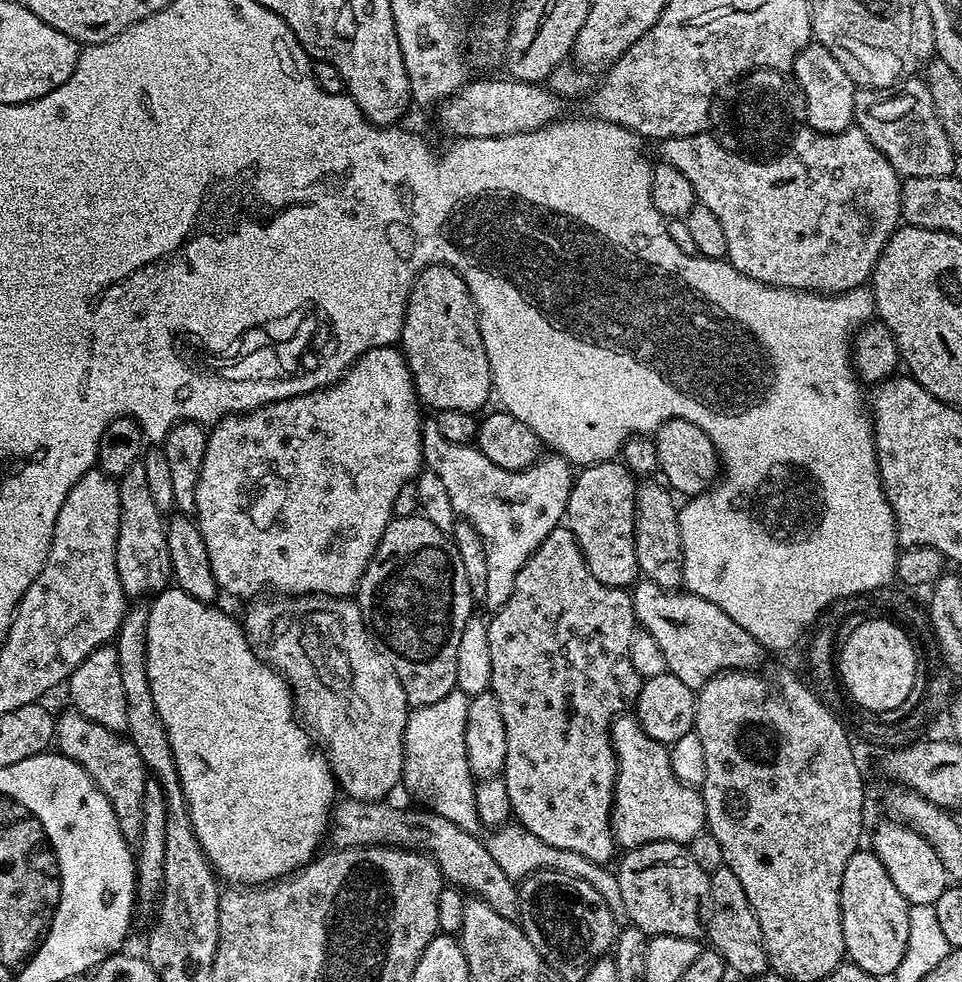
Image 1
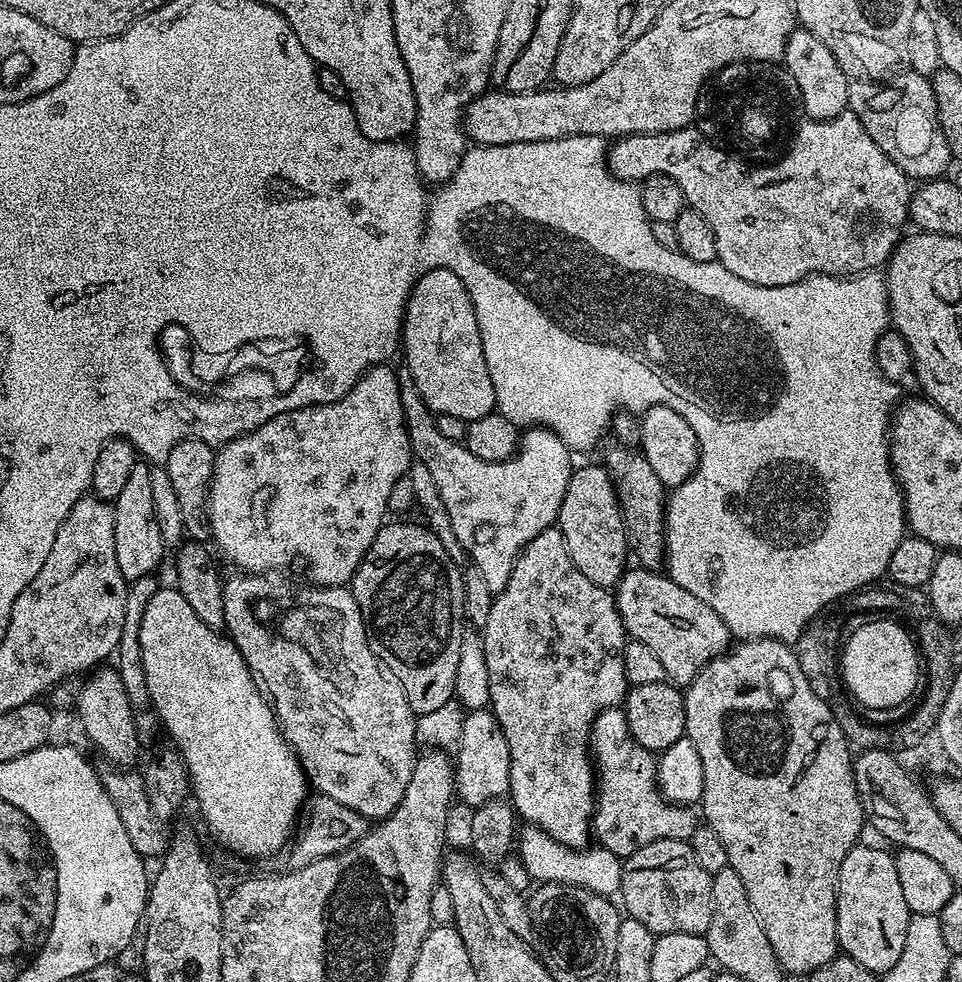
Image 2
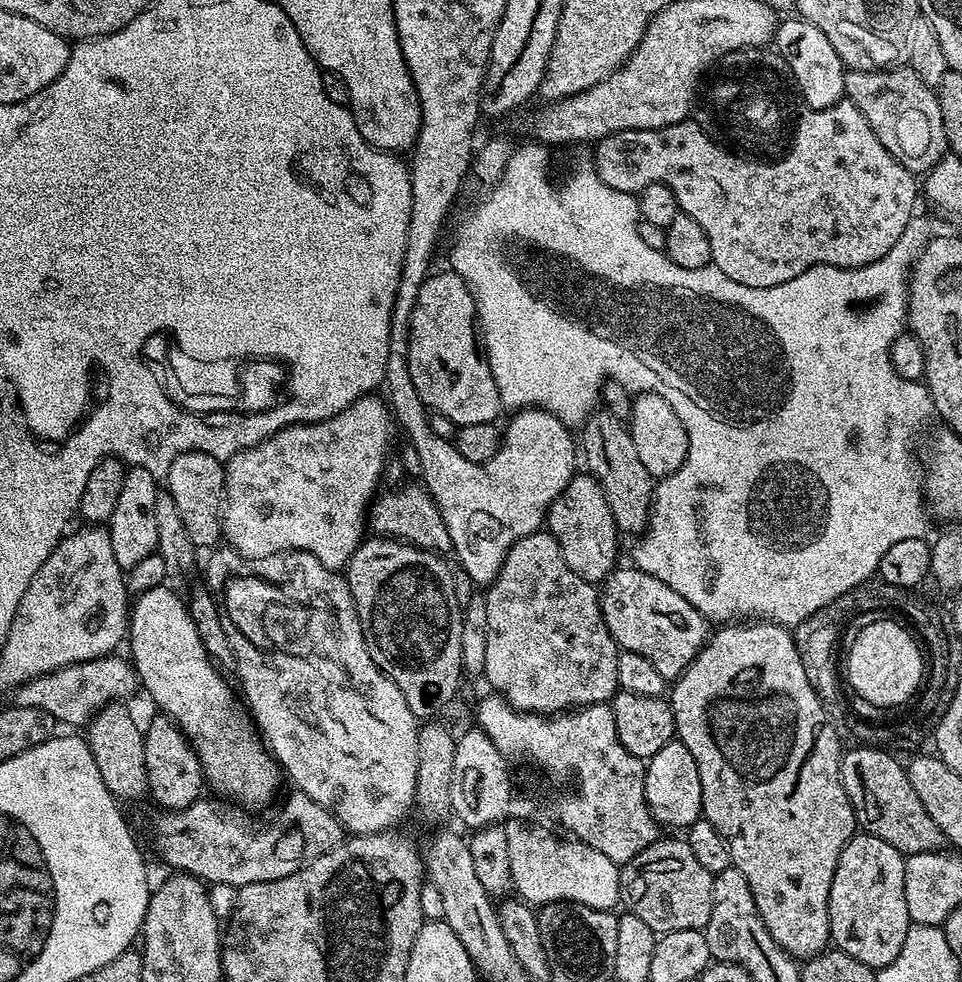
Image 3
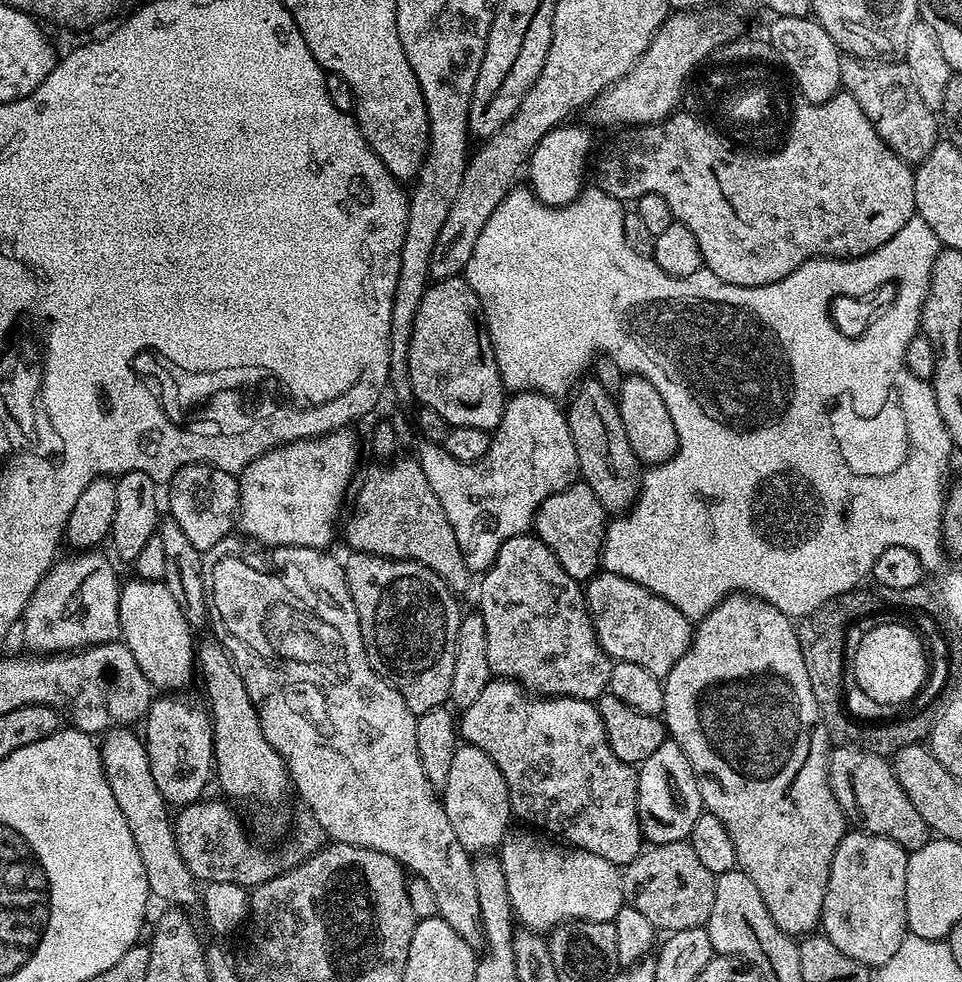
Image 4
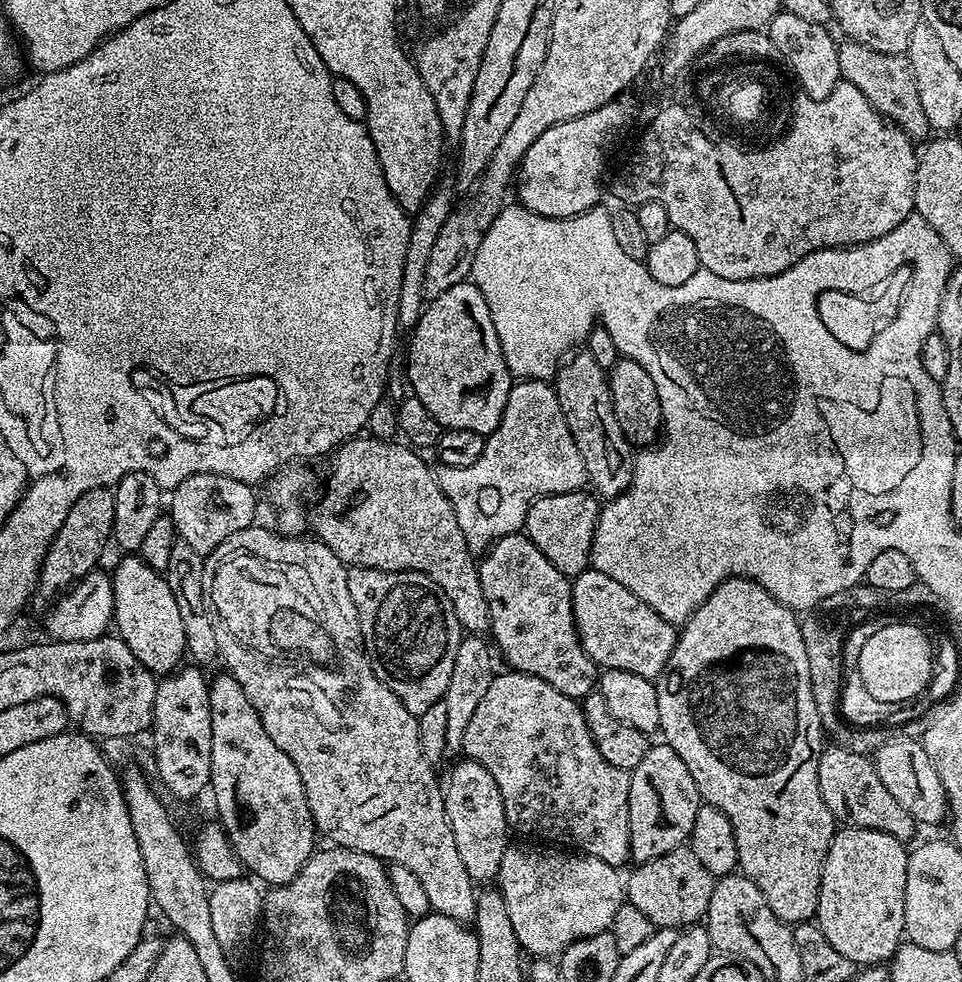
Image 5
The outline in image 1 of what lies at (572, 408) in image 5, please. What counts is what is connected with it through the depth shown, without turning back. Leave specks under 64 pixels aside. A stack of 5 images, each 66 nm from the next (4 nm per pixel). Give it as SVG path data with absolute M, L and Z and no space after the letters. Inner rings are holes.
M644 482L636 489L636 557L641 573L658 586L676 590L684 582L684 559L680 534L681 513L676 512L673 493L663 483Z

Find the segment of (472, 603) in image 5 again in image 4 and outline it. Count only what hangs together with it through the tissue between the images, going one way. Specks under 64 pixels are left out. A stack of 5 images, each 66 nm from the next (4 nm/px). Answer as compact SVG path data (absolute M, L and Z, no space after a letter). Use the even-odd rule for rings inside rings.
M400 459L372 462L364 477L362 472L355 489L352 513L349 516L347 513L342 524L342 540L344 536L352 552L369 552L391 560L418 562L434 570L434 574L442 577L453 592L463 594L468 588L470 573L462 558L462 550L458 550L454 526L450 526L450 518L446 518L438 494L430 490L430 482L426 482L419 459Z

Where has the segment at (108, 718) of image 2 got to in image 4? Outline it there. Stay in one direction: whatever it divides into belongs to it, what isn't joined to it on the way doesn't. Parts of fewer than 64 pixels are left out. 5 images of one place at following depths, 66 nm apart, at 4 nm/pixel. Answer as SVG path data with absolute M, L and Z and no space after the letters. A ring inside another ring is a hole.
M125 726L111 728L109 732L103 733L98 747L106 782L110 782L110 791L118 802L118 810L122 810L126 826L130 826L130 834L134 834L134 846L138 846L142 866L146 866L149 893L155 899L157 896L158 899L165 900L168 906L188 910L195 900L197 903L198 881L190 874L186 862L182 862L178 854L176 835L172 830L174 820L170 815L169 805L165 804L162 794L158 794L154 774L150 774L150 758L144 749L144 741L132 731L131 727Z

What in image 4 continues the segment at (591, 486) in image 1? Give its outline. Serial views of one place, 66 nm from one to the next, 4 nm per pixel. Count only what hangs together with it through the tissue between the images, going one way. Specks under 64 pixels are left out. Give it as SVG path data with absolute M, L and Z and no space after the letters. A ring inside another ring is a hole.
M583 482L571 484L564 492L550 494L538 506L534 521L534 534L558 558L562 570L570 578L587 582L601 567L600 551L604 548L606 513L598 494Z

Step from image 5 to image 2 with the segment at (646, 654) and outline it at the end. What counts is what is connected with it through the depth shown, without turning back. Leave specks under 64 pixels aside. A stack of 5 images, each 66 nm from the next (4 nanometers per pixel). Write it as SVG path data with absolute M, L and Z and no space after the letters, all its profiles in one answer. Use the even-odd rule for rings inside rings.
M643 566L634 568L625 571L614 589L624 631L631 639L650 646L650 650L658 654L658 662L662 662L664 675L671 683L687 686L715 656L723 656L729 651L734 640L732 631L706 602L702 602L702 598L694 598L690 590L682 590L682 586L663 571Z

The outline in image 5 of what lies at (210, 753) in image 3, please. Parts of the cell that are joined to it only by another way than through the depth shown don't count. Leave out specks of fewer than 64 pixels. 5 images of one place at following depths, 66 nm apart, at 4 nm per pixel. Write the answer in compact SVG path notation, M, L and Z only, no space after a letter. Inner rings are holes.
M124 554L119 557L116 569L111 569L114 590L114 628L120 639L134 650L134 658L153 674L176 671L185 655L182 614L178 614L178 602L170 594L167 579L161 573L146 566L139 555Z

